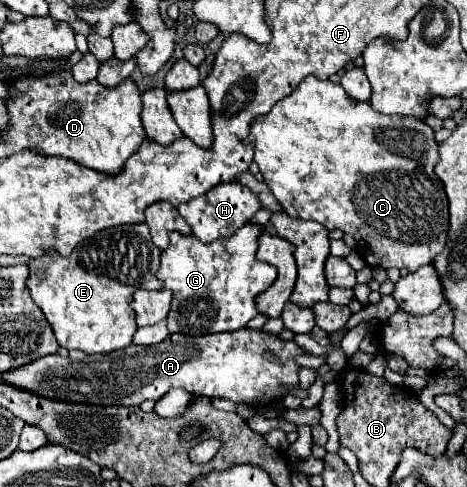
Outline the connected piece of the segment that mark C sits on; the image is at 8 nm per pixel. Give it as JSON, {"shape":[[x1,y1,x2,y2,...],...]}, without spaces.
{"shape":[[308,76,298,84,298,88,290,96,286,96,278,104,274,104,274,108,268,114,256,116,252,120,246,142,254,144,254,162,258,164,258,168,264,176,264,182,272,190,274,198,278,200,278,204,282,204,282,210,292,218,316,220,326,230,342,230,344,234,354,236,354,240,358,244,358,254,364,258,364,262,368,266,372,266,372,268,378,266,384,270,406,268,406,270,414,272,420,266,432,264,432,260,444,250,446,234,448,234,448,226,450,226,448,224,448,198,446,198,442,180,434,172,434,166,438,162,438,144,434,140,434,130,430,126,426,126,424,122,408,118,408,116,384,116,380,112,374,112,374,108,368,102,350,100,340,84,332,84,330,80,322,82,316,76]]}

